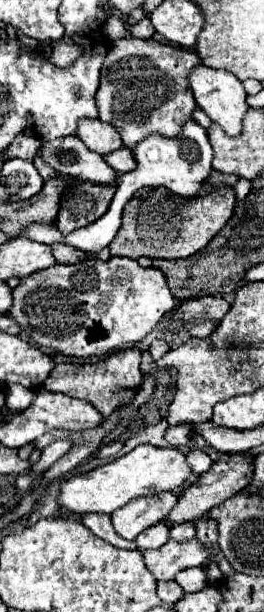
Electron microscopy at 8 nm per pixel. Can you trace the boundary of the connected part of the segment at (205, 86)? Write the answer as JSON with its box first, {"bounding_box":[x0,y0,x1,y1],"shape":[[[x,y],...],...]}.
{"bounding_box":[190,65,248,135],"shape":[[[196,65],[192,71],[190,71],[190,89],[194,93],[194,99],[198,103],[198,107],[214,121],[218,123],[228,135],[238,135],[242,131],[242,117],[248,109],[246,105],[246,91],[242,87],[242,83],[228,71],[224,69],[212,69],[212,67],[206,67],[206,65]]]}

